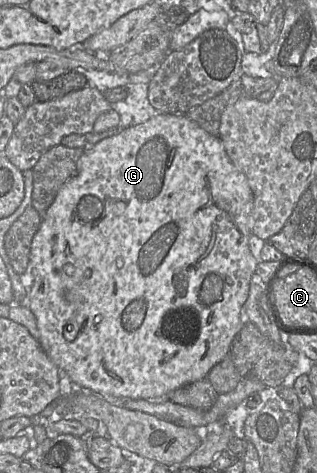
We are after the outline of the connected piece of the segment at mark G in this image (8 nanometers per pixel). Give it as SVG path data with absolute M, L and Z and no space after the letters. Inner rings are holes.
M158 113L144 123L130 126L120 133L104 138L94 145L84 148L84 153L77 163L76 173L60 188L53 203L42 217L39 229L35 233L31 248L29 270L33 275L33 285L26 300L26 306L36 317L37 327L40 332L39 343L49 358L58 366L63 377L70 379L75 386L89 388L101 395L128 397L132 399L146 399L150 402L164 403L168 394L190 383L207 378L209 371L221 362L230 350L231 344L242 327L240 319L241 309L249 294L250 284L258 261L253 257L250 247L250 213L253 207L253 195L245 176L234 166L228 157L219 136L213 136L202 129L197 123L186 117L185 114Z

